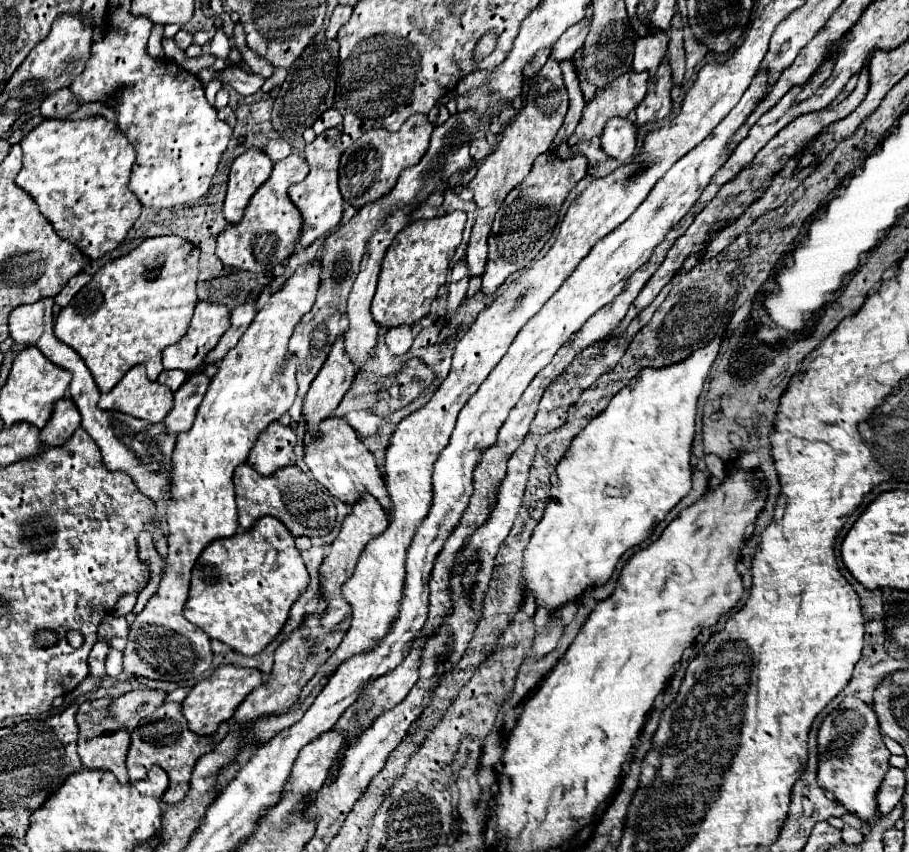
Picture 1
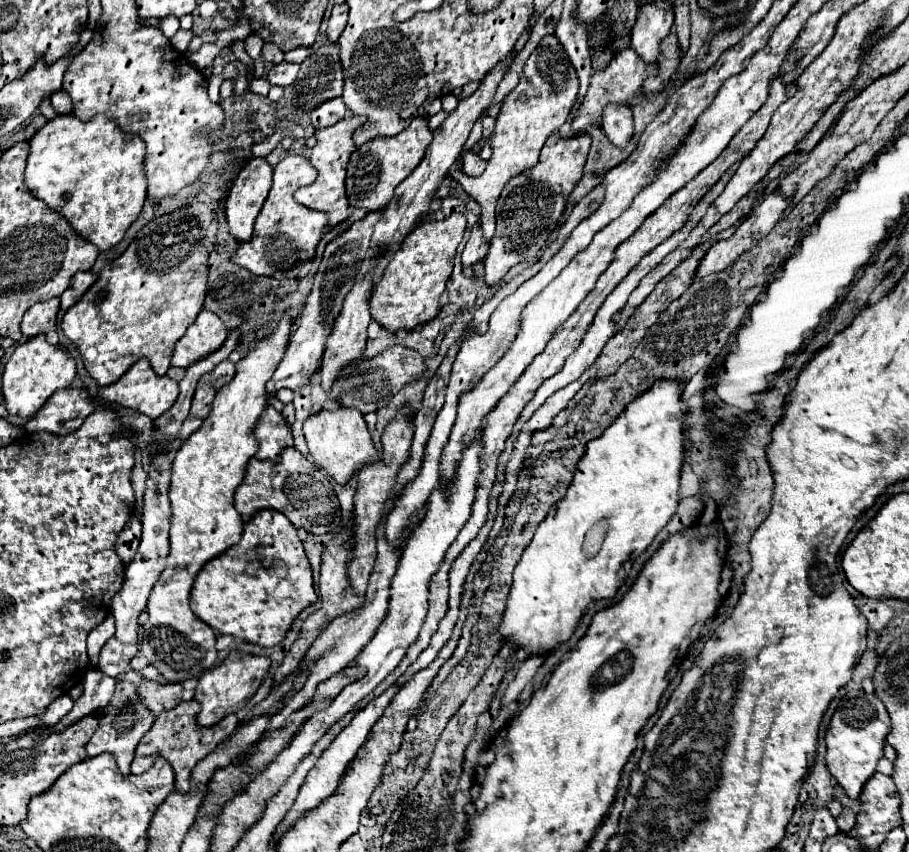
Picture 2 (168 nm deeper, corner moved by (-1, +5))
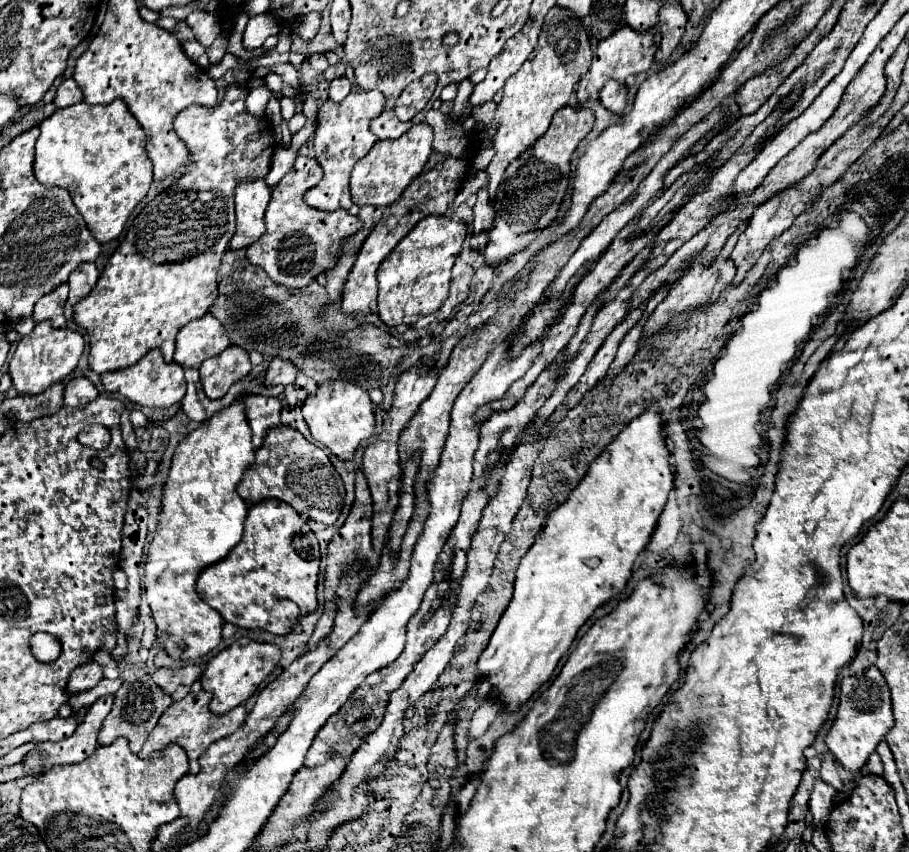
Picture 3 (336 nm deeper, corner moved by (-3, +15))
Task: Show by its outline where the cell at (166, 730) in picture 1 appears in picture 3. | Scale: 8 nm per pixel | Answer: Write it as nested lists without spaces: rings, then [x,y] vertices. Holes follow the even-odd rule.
[[[201,690],[199,694],[193,694],[193,692],[191,692],[191,694],[185,696],[183,700],[173,702],[173,704],[163,712],[161,720],[157,722],[157,728],[153,728],[153,732],[147,736],[147,740],[145,740],[145,744],[143,744],[143,748],[141,748],[141,752],[139,752],[139,756],[141,756],[141,758],[149,758],[149,754],[155,752],[155,750],[161,750],[161,748],[165,748],[165,746],[169,746],[169,744],[179,744],[179,746],[187,752],[187,758],[189,758],[189,764],[191,764],[191,774],[197,774],[197,772],[199,772],[197,758],[209,748],[209,744],[215,742],[215,740],[219,740],[219,738],[225,738],[225,736],[233,734],[233,732],[245,722],[245,716],[247,716],[243,704],[237,706],[237,708],[233,708],[233,710],[227,712],[227,714],[219,714],[219,716],[217,716],[217,714],[211,714],[211,710],[209,710],[209,700],[211,700],[211,694]]]

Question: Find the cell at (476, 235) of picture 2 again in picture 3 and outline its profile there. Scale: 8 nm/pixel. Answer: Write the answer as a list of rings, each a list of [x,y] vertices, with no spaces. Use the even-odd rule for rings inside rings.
[[[485,186],[477,192],[477,204],[473,206],[473,234],[475,236],[487,236],[489,228],[493,228],[495,210],[491,208],[489,196]]]

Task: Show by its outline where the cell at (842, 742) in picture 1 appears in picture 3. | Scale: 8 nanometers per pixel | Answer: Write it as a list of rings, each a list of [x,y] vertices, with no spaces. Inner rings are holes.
[[[871,666],[859,676],[843,678],[841,682],[841,702],[837,710],[837,718],[825,736],[825,744],[829,752],[841,762],[841,766],[847,772],[859,772],[869,756],[875,752],[877,744],[883,740],[883,736],[893,728],[893,712],[891,712],[891,698],[889,688],[881,672]]]

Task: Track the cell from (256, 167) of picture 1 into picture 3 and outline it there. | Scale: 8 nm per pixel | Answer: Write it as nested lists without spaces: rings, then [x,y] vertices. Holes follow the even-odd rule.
[[[251,180],[241,182],[235,192],[235,214],[237,214],[237,230],[231,240],[231,248],[247,248],[265,232],[263,214],[269,204],[271,188],[267,180]]]

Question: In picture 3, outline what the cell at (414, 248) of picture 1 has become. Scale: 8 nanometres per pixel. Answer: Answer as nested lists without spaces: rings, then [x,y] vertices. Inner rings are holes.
[[[425,216],[421,224],[397,244],[397,248],[381,262],[379,278],[379,318],[387,326],[413,326],[419,316],[435,314],[449,296],[449,280],[455,258],[467,238],[467,224],[447,216]]]

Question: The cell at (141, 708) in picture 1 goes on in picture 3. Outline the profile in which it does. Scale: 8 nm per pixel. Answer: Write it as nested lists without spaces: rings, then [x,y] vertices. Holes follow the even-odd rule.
[[[185,666],[185,668],[177,668],[177,670],[159,668],[151,674],[153,682],[163,692],[169,692],[169,696],[173,696],[173,700],[185,698],[191,690],[191,682],[195,682],[199,676],[201,676],[199,666]]]

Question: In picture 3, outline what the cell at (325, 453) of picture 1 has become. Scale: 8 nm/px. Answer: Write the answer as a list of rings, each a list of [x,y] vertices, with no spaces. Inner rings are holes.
[[[335,380],[321,384],[315,394],[309,394],[305,398],[303,418],[315,442],[329,448],[343,462],[353,460],[353,454],[359,448],[359,444],[375,436],[375,414],[371,408],[369,394],[363,388],[355,386],[353,382]]]

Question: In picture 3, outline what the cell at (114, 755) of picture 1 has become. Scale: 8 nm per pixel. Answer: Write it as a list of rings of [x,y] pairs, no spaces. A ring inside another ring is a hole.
[[[125,666],[125,670],[121,672],[123,684],[121,688],[115,692],[115,700],[113,700],[113,708],[109,712],[109,716],[105,718],[105,724],[101,726],[99,738],[97,742],[101,746],[111,744],[115,738],[123,736],[129,740],[129,748],[137,754],[147,738],[147,734],[153,730],[153,726],[157,724],[157,720],[161,718],[161,714],[171,706],[171,698],[151,680],[151,676],[139,668],[139,666]]]

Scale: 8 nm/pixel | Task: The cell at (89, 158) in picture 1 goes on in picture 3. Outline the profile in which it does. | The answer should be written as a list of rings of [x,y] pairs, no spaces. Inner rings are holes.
[[[121,98],[107,106],[91,106],[85,102],[73,104],[65,110],[57,110],[39,124],[41,136],[35,144],[35,164],[33,172],[41,184],[59,186],[71,192],[73,204],[87,222],[87,228],[99,242],[109,242],[117,238],[133,212],[133,208],[145,198],[153,180],[151,160],[147,156],[147,138],[135,116],[123,104]]]

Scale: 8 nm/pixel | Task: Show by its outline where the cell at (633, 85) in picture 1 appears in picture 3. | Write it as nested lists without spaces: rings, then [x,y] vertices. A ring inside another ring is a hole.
[[[629,26],[617,30],[611,38],[601,40],[599,46],[597,46],[597,52],[593,56],[593,62],[589,66],[589,72],[579,84],[579,90],[577,90],[579,102],[597,98],[597,94],[601,92],[601,88],[605,86],[607,80],[617,80],[619,84],[625,84],[625,80],[629,76],[635,76],[635,74],[641,74],[641,72],[649,70],[649,66],[653,64],[653,56],[659,48],[659,40],[661,40],[659,38],[659,28],[653,28],[651,32],[639,34],[639,32],[633,32]]]

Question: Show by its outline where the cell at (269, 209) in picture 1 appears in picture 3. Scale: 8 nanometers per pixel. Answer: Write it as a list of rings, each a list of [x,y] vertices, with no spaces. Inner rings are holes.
[[[297,154],[293,168],[281,178],[281,182],[271,192],[271,202],[265,212],[265,234],[257,244],[247,248],[247,260],[251,264],[261,266],[271,280],[289,288],[307,286],[317,274],[333,268],[337,262],[339,242],[351,234],[355,234],[363,222],[349,214],[347,210],[315,210],[309,208],[303,200],[303,194],[321,180],[323,170],[315,158],[307,158]]]

